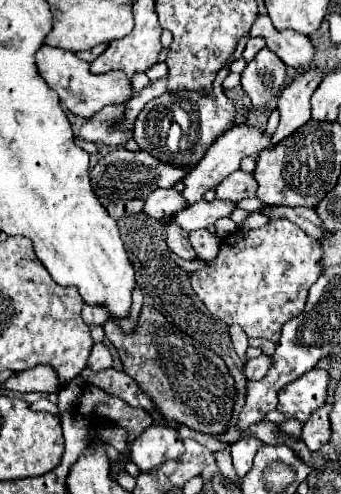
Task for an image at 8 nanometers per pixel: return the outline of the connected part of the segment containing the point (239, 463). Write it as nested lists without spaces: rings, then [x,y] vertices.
[[[247,436],[241,438],[239,442],[231,444],[231,458],[233,458],[233,466],[237,470],[237,474],[243,478],[251,466],[253,466],[253,458],[257,454],[257,450],[263,446],[263,442],[255,436]]]

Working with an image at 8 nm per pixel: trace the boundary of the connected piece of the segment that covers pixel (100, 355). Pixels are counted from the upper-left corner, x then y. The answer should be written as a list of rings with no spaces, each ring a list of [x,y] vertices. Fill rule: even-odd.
[[[95,344],[93,350],[91,350],[91,354],[89,354],[87,368],[99,372],[99,370],[107,370],[107,368],[111,368],[111,362],[113,362],[113,358],[111,358],[109,348],[107,348],[105,344]]]

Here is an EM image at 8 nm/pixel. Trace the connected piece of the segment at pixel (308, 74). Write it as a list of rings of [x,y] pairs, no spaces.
[[[311,68],[301,72],[299,76],[293,78],[291,84],[287,84],[279,96],[279,112],[281,112],[281,122],[277,132],[271,138],[271,146],[293,134],[297,128],[301,128],[309,118],[311,118],[311,96],[317,90],[317,86],[323,80],[323,70]]]

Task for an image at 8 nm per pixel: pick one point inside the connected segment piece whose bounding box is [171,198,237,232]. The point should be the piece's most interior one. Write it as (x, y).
(203, 214)

